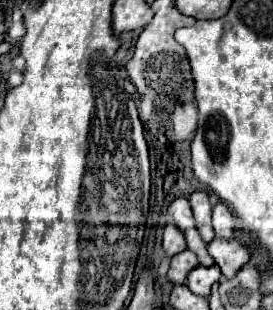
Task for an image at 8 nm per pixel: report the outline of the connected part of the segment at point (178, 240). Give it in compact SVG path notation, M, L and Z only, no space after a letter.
M168 223L166 229L164 229L164 241L162 241L162 247L164 247L164 253L168 257L180 253L186 249L186 241L184 241L184 235L182 231L174 225L174 223Z

